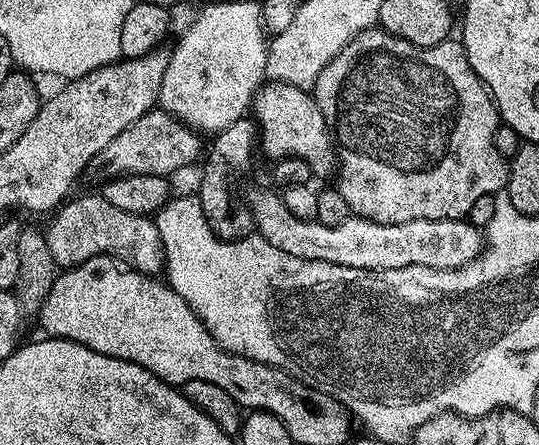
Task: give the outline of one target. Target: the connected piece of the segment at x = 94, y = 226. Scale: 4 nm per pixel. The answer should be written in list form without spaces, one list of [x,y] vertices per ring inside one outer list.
[[[101,194],[76,196],[67,199],[49,217],[49,220],[51,219],[50,225],[44,228],[48,248],[51,250],[52,258],[55,259],[59,269],[75,268],[77,264],[83,264],[84,261],[93,256],[113,256],[115,260],[122,261],[123,264],[133,268],[135,272],[158,274],[163,271],[166,255],[162,250],[158,225],[150,216],[141,216],[140,214],[132,214],[128,210],[120,210],[120,206],[112,206]]]

